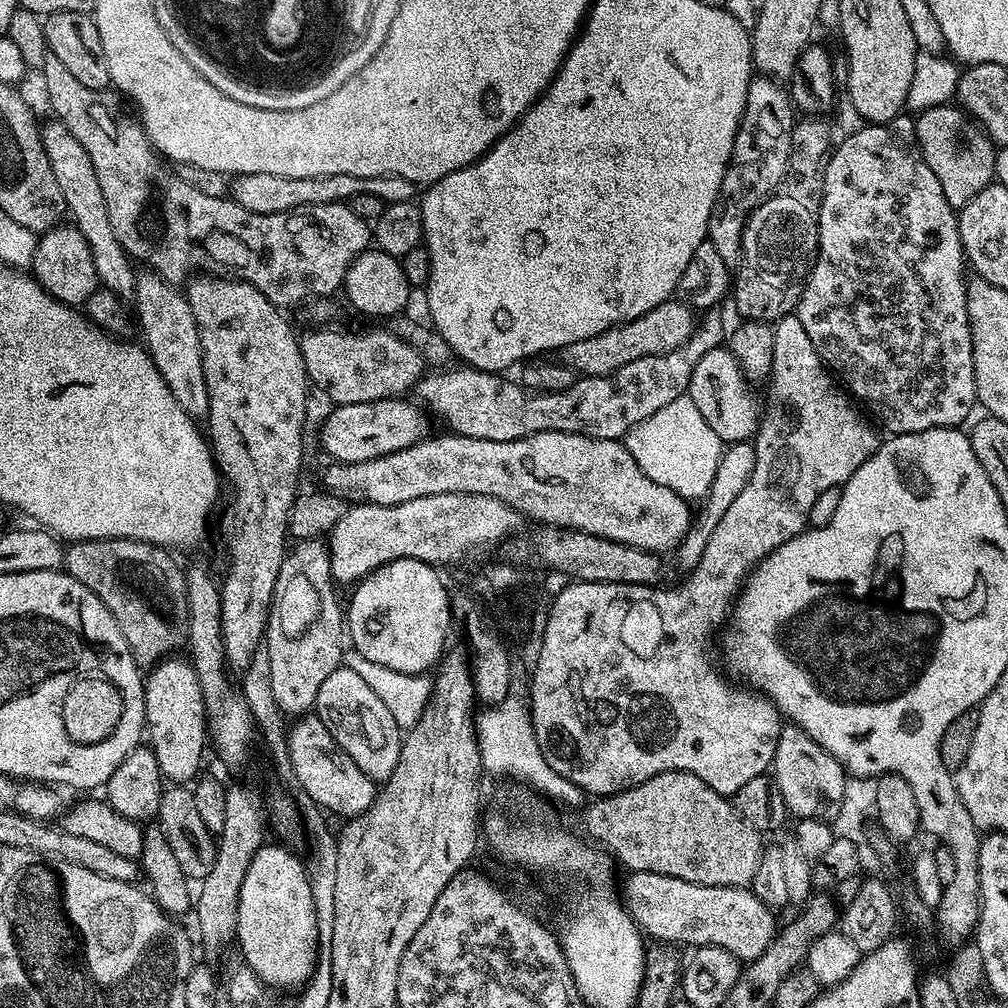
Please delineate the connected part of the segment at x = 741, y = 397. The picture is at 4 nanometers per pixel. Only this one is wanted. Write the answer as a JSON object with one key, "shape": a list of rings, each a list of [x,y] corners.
{"shape":[[[721,346],[710,350],[694,366],[694,374],[690,374],[690,386],[687,396],[692,399],[694,406],[698,406],[702,418],[706,418],[710,430],[718,434],[718,438],[725,445],[748,442],[755,437],[756,429],[760,427],[762,419],[762,404],[756,401],[751,392],[750,381],[744,376],[740,364],[734,354],[727,347]]]}

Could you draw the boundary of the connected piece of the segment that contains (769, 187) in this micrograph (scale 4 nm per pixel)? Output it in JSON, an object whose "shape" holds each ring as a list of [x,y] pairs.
{"shape":[[[763,74],[753,75],[752,81],[746,90],[746,106],[740,119],[740,125],[734,138],[734,150],[728,163],[726,174],[722,178],[722,186],[718,190],[718,198],[714,202],[714,210],[710,210],[710,222],[706,239],[714,242],[714,247],[722,257],[722,262],[730,266],[739,265],[742,254],[742,234],[750,214],[762,201],[768,199],[781,187],[780,183],[790,172],[792,158],[792,126],[794,123],[794,105],[792,97],[786,91],[783,83],[777,82],[770,76]]]}

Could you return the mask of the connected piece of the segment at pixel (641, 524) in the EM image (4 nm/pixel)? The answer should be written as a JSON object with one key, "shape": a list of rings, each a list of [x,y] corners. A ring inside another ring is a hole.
{"shape":[[[539,432],[514,442],[490,442],[469,436],[443,435],[433,435],[406,450],[398,450],[394,454],[386,454],[361,464],[329,463],[329,468],[324,472],[323,491],[346,502],[364,501],[382,506],[394,506],[410,502],[410,498],[443,492],[486,494],[506,502],[527,519],[529,516],[537,520],[537,525],[571,528],[657,554],[671,553],[692,526],[694,512],[688,509],[691,508],[689,501],[682,499],[674,490],[658,486],[658,482],[646,478],[646,474],[642,474],[634,462],[628,447],[619,440],[599,440],[569,432]]]}

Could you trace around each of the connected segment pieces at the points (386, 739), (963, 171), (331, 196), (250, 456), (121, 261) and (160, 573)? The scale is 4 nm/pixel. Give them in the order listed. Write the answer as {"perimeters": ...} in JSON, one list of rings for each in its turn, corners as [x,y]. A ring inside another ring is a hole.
{"perimeters":[[[[338,667],[318,689],[314,707],[315,715],[330,730],[334,742],[354,762],[358,762],[358,770],[377,782],[386,782],[390,774],[394,774],[394,766],[400,761],[400,746],[402,743],[402,729],[394,722],[390,710],[386,710],[386,702],[378,699],[378,694],[366,686],[366,681],[354,670]]],[[[952,102],[936,105],[921,111],[915,122],[916,145],[926,166],[934,170],[934,178],[938,178],[942,194],[946,194],[946,202],[950,202],[952,208],[959,210],[966,207],[974,194],[986,190],[986,186],[995,181],[997,145],[963,108]]],[[[242,174],[235,177],[230,184],[231,199],[235,200],[238,206],[258,214],[278,214],[279,212],[289,212],[298,206],[348,202],[351,201],[351,196],[360,196],[363,192],[368,196],[377,196],[378,199],[384,200],[383,202],[388,204],[397,204],[403,200],[411,201],[415,197],[412,195],[418,192],[418,188],[417,185],[411,184],[409,180],[401,176],[351,176],[350,174],[330,174],[310,178],[286,178],[278,174]]],[[[200,274],[189,279],[186,284],[186,295],[188,305],[194,314],[194,322],[198,326],[198,338],[202,346],[202,366],[204,367],[204,377],[206,378],[206,390],[208,391],[208,414],[206,417],[207,435],[210,437],[210,447],[213,456],[216,458],[216,467],[220,470],[220,475],[232,487],[233,500],[229,502],[228,509],[224,512],[224,544],[228,547],[228,573],[222,576],[220,584],[220,601],[222,602],[222,638],[224,639],[224,659],[227,660],[229,669],[243,670],[248,668],[251,660],[257,652],[261,651],[262,641],[265,639],[265,632],[268,626],[268,616],[272,606],[272,595],[275,592],[275,583],[278,579],[279,567],[282,566],[286,553],[286,545],[289,543],[290,533],[288,530],[288,519],[290,510],[294,506],[300,484],[300,467],[304,464],[304,436],[306,431],[304,415],[306,414],[306,402],[310,391],[310,381],[308,371],[302,358],[302,350],[297,333],[292,333],[292,328],[288,325],[288,320],[283,311],[271,304],[266,298],[266,294],[258,291],[253,284],[248,284],[245,280],[229,278],[229,280],[219,280],[216,274]]],[[[59,122],[44,124],[40,129],[42,146],[46,150],[46,158],[50,158],[50,166],[54,170],[54,178],[58,181],[58,187],[62,189],[62,198],[67,215],[72,216],[71,223],[79,229],[90,246],[90,254],[94,258],[94,270],[98,274],[101,285],[117,292],[122,298],[135,293],[137,269],[127,252],[114,238],[114,226],[110,226],[110,214],[106,210],[106,198],[102,198],[102,186],[98,186],[98,174],[94,174],[94,166],[90,162],[90,154],[66,130],[66,126]]],[[[77,540],[67,545],[64,568],[82,582],[110,610],[118,622],[132,656],[141,669],[148,670],[165,659],[175,648],[184,648],[188,639],[188,602],[185,569],[172,561],[173,553],[145,540]]]]}

